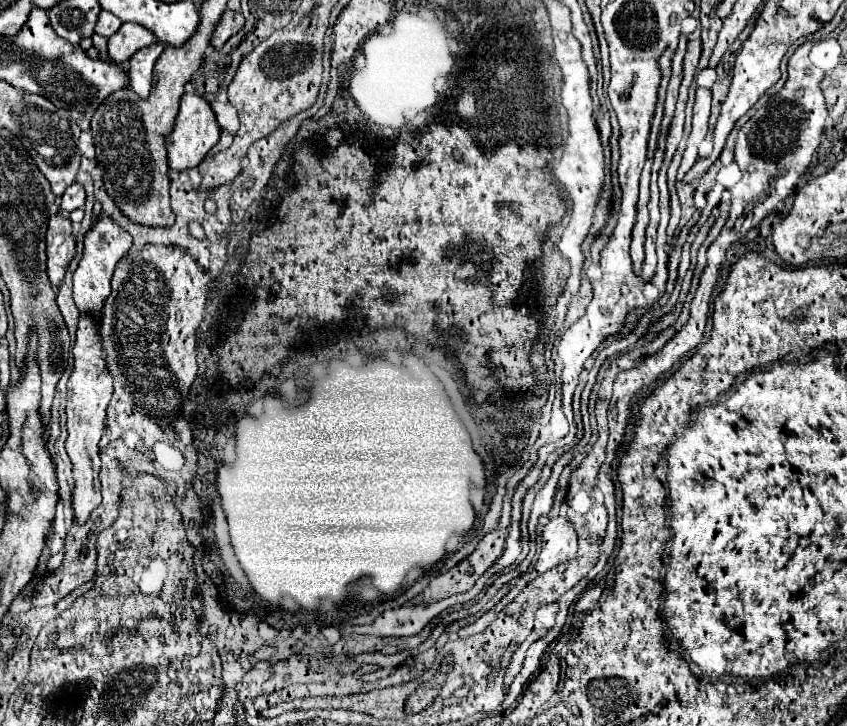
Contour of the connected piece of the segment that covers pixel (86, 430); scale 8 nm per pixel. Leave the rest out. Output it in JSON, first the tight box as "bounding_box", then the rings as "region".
{"bounding_box":[67,316,113,522],"region":[[[79,316],[77,324],[77,340],[73,346],[73,372],[67,382],[67,454],[73,462],[73,512],[75,520],[85,522],[89,514],[101,504],[101,484],[99,484],[99,440],[105,428],[105,410],[109,406],[113,394],[113,376],[107,370],[107,362],[103,356],[99,320],[93,316]]]}

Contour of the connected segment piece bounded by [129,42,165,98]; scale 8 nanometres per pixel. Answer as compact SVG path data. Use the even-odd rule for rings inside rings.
M151 44L147 48L141 48L129 58L129 86L133 92L137 92L141 98L149 96L151 76L153 76L153 64L163 52L163 44Z

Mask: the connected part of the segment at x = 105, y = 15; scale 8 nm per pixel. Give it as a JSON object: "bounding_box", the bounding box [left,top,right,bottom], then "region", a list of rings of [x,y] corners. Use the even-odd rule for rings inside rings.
{"bounding_box":[95,10,121,38],"region":[[[101,10],[99,18],[97,18],[97,24],[95,24],[95,34],[109,38],[119,30],[119,26],[121,26],[121,20],[117,16],[113,16],[111,12]]]}

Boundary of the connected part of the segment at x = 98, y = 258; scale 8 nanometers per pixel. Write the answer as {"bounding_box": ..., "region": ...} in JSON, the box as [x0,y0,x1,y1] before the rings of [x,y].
{"bounding_box":[73,214,131,316],"region":[[[99,214],[97,222],[87,230],[85,234],[85,250],[83,258],[73,274],[73,298],[79,308],[79,312],[101,316],[101,308],[105,298],[111,292],[111,276],[115,270],[115,264],[121,260],[121,256],[131,248],[131,236],[125,232],[117,222],[113,222],[111,216]]]}

